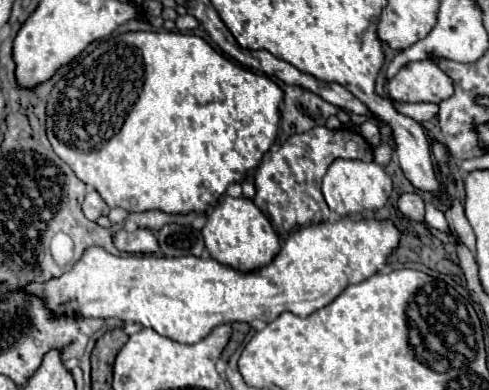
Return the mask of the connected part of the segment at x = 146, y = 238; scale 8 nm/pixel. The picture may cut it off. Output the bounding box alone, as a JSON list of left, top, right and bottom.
[112,229,158,253]

